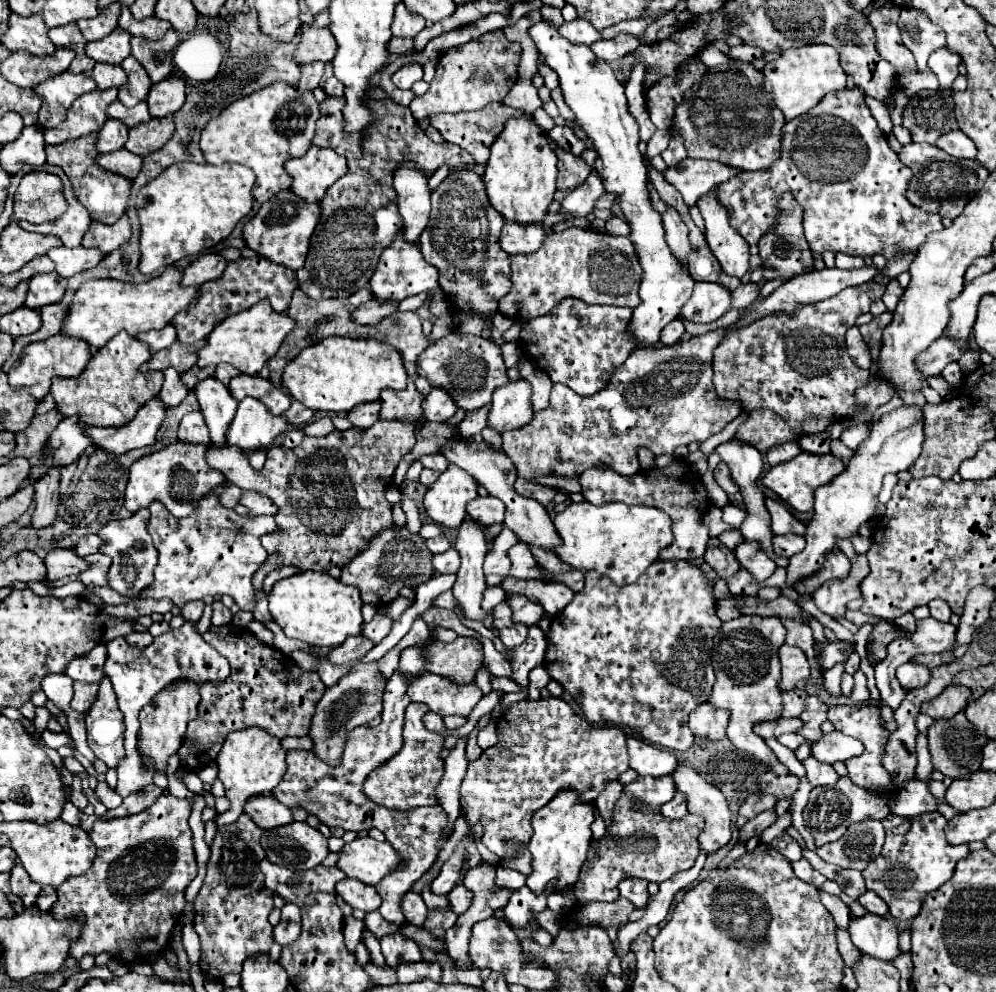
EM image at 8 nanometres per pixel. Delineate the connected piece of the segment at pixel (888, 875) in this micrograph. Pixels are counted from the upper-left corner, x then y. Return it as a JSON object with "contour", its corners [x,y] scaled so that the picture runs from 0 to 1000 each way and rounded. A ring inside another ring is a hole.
{"contour":[[[926,820],[922,824],[914,824],[912,828],[916,836],[910,842],[898,842],[896,838],[890,838],[886,860],[865,878],[871,898],[878,898],[882,904],[886,904],[894,914],[894,922],[902,928],[918,926],[924,920],[930,902],[948,892],[958,882],[960,870],[974,860],[972,852],[954,852],[950,848],[950,826],[944,820]],[[890,888],[896,888],[904,894],[908,892],[908,896],[892,894]]]}

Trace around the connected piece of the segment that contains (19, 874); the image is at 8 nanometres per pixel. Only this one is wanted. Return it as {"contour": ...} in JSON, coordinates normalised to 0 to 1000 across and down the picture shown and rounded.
{"contour":[[[16,872],[10,878],[10,892],[12,892],[12,900],[18,902],[26,914],[36,910],[36,902],[42,896],[42,894],[36,894],[36,890],[32,890],[32,886],[28,886],[28,880],[20,872]]]}

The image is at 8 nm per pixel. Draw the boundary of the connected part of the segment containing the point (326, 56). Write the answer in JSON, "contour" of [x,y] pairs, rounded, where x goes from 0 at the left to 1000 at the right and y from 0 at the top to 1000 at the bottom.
{"contour":[[[323,11],[313,19],[313,23],[305,23],[301,27],[303,39],[297,47],[297,64],[299,66],[309,66],[315,61],[331,64],[337,55],[337,39],[333,39],[333,33],[329,29],[331,17],[329,11]]]}

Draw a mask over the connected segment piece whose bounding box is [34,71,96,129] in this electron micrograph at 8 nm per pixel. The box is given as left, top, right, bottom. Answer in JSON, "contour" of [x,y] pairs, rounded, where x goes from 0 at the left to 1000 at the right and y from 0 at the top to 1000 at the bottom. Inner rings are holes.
{"contour":[[[64,72],[62,76],[56,76],[54,80],[48,80],[34,88],[34,92],[42,100],[40,108],[40,128],[52,130],[58,128],[66,120],[68,108],[84,94],[90,94],[96,90],[96,84],[86,76],[74,76],[70,72]]]}

